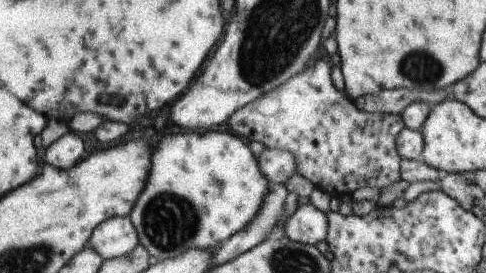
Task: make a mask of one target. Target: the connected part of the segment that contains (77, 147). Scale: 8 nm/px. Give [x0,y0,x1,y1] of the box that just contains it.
[43,130,83,168]

